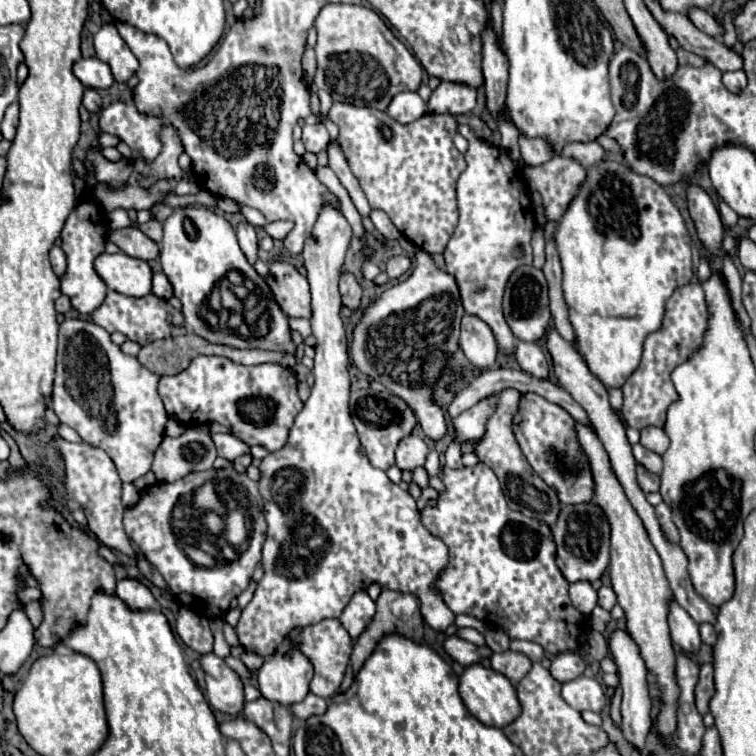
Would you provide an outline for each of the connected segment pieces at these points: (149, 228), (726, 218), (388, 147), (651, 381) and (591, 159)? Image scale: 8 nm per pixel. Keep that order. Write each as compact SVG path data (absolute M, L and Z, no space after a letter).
M149 220L149 222L145 222L145 224L139 224L139 230L143 232L143 234L147 234L151 240L155 240L155 242L159 242L161 240L161 236L163 236L163 228L161 228L161 224L157 222L157 220Z
M718 197L718 210L726 229L731 229L738 221L736 212Z
M333 102L329 118L339 126L341 152L371 208L383 210L417 248L429 254L443 252L457 226L455 182L465 170L465 158L453 144L453 136L457 134L455 118L427 112L411 122L409 128L397 124L387 112L343 102Z
M689 282L673 292L673 296L665 302L665 318L661 330L653 332L645 340L643 358L639 368L631 374L631 378L625 382L623 390L623 420L627 426L635 430L643 430L647 426L665 426L665 416L669 404L677 400L677 390L671 382L671 372L677 368L677 364L683 364L701 348L701 340L707 332L709 324L709 306L705 300L705 292L699 282Z
M593 140L593 142L585 142L585 144L581 144L581 142L567 144L561 154L563 156L573 156L575 160L579 160L583 166L589 168L589 166L597 164L597 160L603 160L609 152L597 140Z

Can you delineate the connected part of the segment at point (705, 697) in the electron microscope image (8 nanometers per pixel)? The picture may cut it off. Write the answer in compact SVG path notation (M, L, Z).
M703 664L701 672L699 672L699 682L695 686L695 704L699 714L707 714L709 712L709 700L715 692L713 686L713 664Z

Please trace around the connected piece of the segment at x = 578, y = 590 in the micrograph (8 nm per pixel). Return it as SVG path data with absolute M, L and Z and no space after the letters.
M573 582L569 586L569 596L573 606L587 616L597 606L597 590L589 582Z

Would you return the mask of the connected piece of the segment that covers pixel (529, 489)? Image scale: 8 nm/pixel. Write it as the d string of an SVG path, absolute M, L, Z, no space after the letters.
M505 388L501 392L493 392L493 396L497 398L495 412L487 420L487 432L477 442L475 454L477 454L479 462L487 464L495 472L497 480L501 482L503 494L507 498L507 504L513 510L523 512L525 516L531 516L531 518L537 518L537 520L545 520L549 526L553 526L557 522L557 516L559 516L559 510L561 510L559 498L557 498L555 490L549 488L537 476L537 472L533 472L533 468L525 460L525 456L523 456L523 452L521 452L515 436L513 436L513 416L517 412L517 404L519 404L521 394L517 390L513 390L513 388Z

